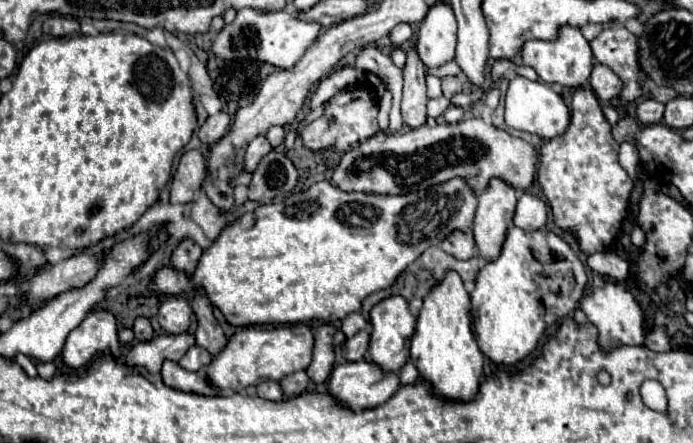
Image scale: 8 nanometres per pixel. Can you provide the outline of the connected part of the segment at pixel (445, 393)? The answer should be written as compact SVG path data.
M448 270L444 280L432 286L430 292L424 296L424 304L416 322L416 332L412 336L410 358L420 370L420 376L432 384L438 396L452 400L472 400L476 396L484 366L484 354L476 344L470 298L458 272Z

